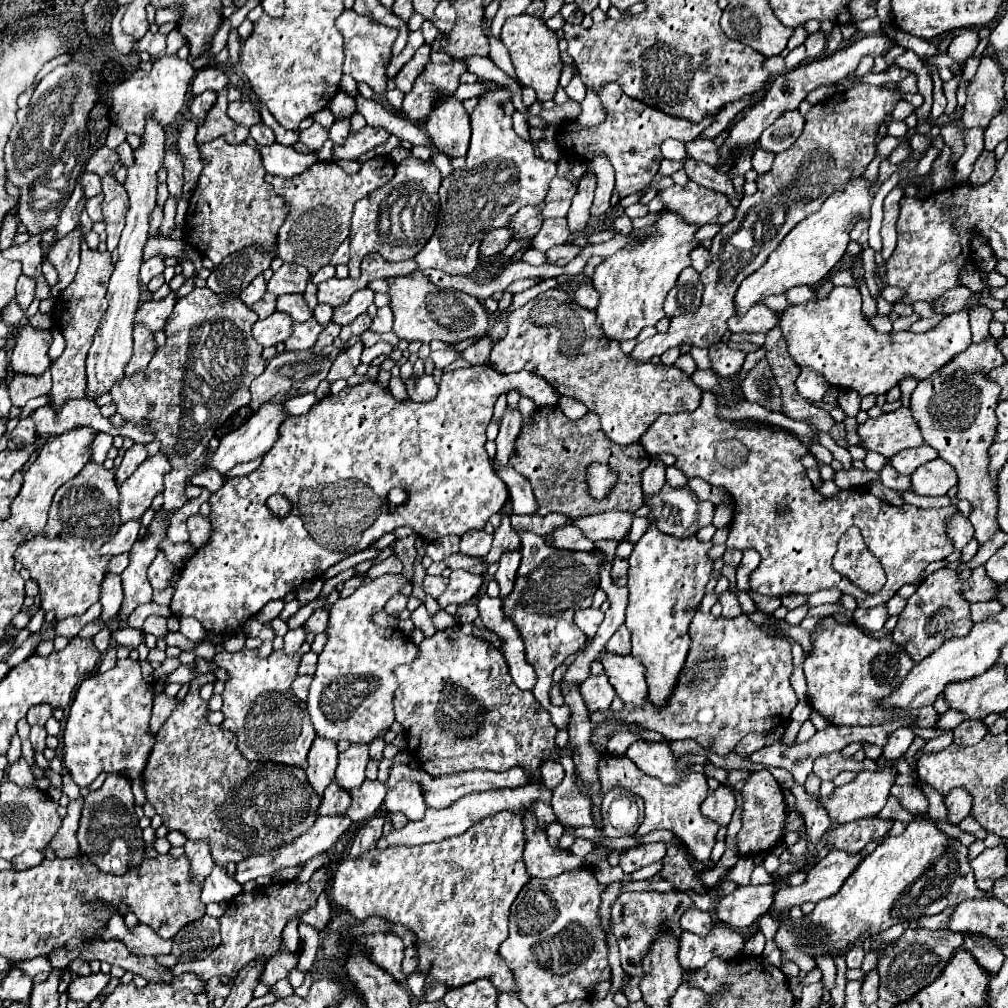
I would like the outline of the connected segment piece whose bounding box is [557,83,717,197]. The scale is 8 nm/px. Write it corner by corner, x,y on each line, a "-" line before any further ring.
607,83
605,89
599,95
603,107
607,109
607,119
601,125
595,127
581,127
575,123
565,123
559,127
557,143
563,147
563,153
573,157
577,155
579,161
589,161
599,153
605,153
615,167
615,191
621,197
627,197
631,193
637,193
639,189
647,187
653,175
659,171
659,163
663,159
659,145
663,139
673,137
679,141
691,141
699,133
703,133
717,115
705,117
699,125
693,125
693,121
681,121
679,117
669,117
667,113
661,113
661,109
653,109
651,105
645,105
643,101
631,99
623,93
623,89
617,83

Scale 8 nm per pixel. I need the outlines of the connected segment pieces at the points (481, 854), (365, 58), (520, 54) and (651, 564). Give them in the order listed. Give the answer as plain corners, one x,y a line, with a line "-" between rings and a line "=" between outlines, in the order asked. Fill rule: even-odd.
497,813
493,817
487,817
485,821
481,821
479,825
473,825
469,827
463,835
457,835
457,837
449,837
441,843
425,843
425,845
419,845
419,847
389,847
389,849
373,849
365,855
361,855
357,861
349,861
351,857
347,857
339,869
335,871
333,875
333,901
341,907
345,907
355,919
367,919
369,915
381,915
381,917
387,917
389,921
393,923
403,923
407,925
413,933
415,933
415,949
417,949
417,957
419,957
419,973
425,977
427,985
425,985
425,991
427,987
433,983
433,981
439,981
443,983
445,987
453,989
453,987
463,987
475,979
491,979
493,985
499,989
499,991
505,991
505,993
513,993
519,997
517,989
515,989
515,979
513,979
513,973
507,969
503,957
499,955
499,945
507,939
507,917
509,917
509,907
511,903
515,901
517,893
523,889
523,885
529,881
529,873
525,871
525,863
523,863
523,845
525,845
525,839
523,839
523,821
521,821
521,813
515,815
515,813
-
497,833
501,835
501,853
499,853
499,859
497,859
=
343,11
337,19
337,29
345,37
345,63
343,73
351,75
357,83
367,83
377,95
387,89
387,67
391,61
391,45
397,39
397,29
373,21
373,17
361,17
355,11
=
519,15
513,19
507,19
503,29
501,29
501,41
509,49
517,79
521,85
535,89
537,101
547,101
555,97
555,91
559,87
559,77
563,63
559,59
559,47
557,47
557,35
545,25
541,17
531,17
531,15
=
649,525
647,533
635,543
629,561
629,609
625,625
631,631
633,657
637,657
647,673
649,701
661,709
667,697
673,695
677,677
689,653
689,625
693,613
705,595
705,585
713,569
709,559
711,543
701,543
697,535
673,537

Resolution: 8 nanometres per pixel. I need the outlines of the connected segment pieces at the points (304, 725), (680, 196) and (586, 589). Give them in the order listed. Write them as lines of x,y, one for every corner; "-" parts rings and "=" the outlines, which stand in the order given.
241,649
239,653
221,651
213,657
217,667
227,669
229,673
229,681
225,683
225,691
221,695
221,713
225,715
221,729
231,733
241,729
241,753
249,761
275,761
305,769
315,729
309,721
305,703
289,691
293,679
297,677
299,657
299,653
289,657
283,651
273,651
267,659
259,659
251,649
=
693,181
687,185
673,185
661,189
659,199
665,205
665,211
679,215
687,223
705,225
705,223
729,223
735,217
735,205
723,193
705,189
=
519,531
519,537
523,559
513,591
503,599
503,613
519,629
525,645
525,659
533,665
539,677
537,685
533,687
535,699
549,711
551,721
557,729
566,730
570,719
569,708
565,704
553,707
547,691
553,681
553,671
569,655
583,650
587,645
587,637
573,623
573,613
591,605
593,595
599,587
599,563
591,553
585,551
553,549
545,543
543,537
531,531

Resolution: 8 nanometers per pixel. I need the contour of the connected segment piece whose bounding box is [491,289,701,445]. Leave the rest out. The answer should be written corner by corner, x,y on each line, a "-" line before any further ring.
561,289
545,291
533,303
525,303
507,313
507,333
499,341
493,343
491,349
491,367
501,373
515,373
515,371
531,371
543,377
559,395
573,397
587,405
589,411
601,417
601,429
605,435
619,443
629,445
639,441
639,437
647,431
647,427
661,415
661,413
677,413
677,411
693,411
701,401
701,389
691,381
687,373
677,367
667,365
653,365
653,363
637,363
629,359
621,349
619,343
605,337
601,325
595,319
593,311
573,311
573,303
569,293

